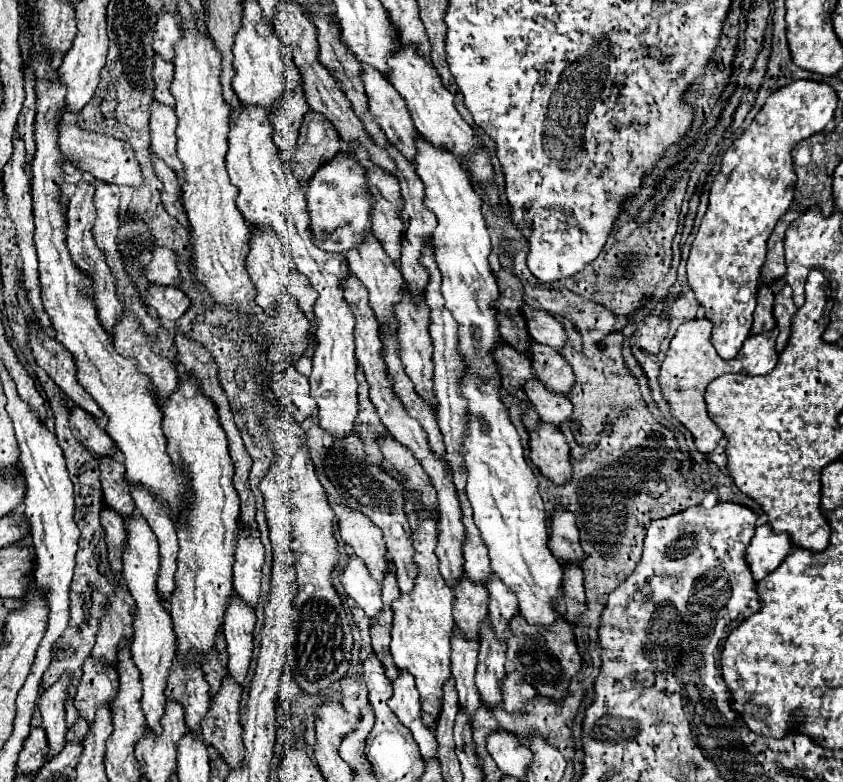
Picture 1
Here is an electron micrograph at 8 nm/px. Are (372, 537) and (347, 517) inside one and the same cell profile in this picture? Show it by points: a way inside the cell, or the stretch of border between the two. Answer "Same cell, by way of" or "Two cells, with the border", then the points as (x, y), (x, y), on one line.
Same cell, by way of (361, 524)

